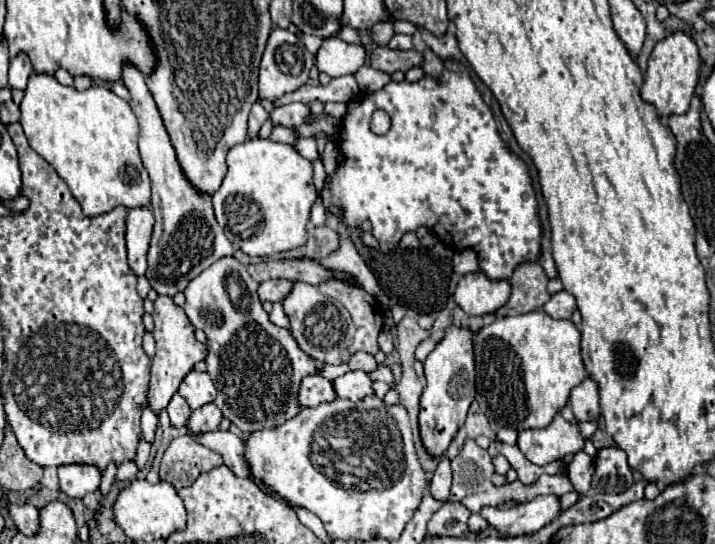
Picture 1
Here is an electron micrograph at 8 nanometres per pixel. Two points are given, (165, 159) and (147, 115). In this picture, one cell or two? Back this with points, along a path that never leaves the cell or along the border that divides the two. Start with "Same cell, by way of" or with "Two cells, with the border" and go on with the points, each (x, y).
Same cell, by way of (153, 139)

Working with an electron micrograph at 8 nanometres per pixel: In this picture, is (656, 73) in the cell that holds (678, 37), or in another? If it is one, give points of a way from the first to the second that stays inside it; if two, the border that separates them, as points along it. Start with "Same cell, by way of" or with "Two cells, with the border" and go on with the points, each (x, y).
Same cell, by way of (673, 69), (661, 69), (655, 67)

